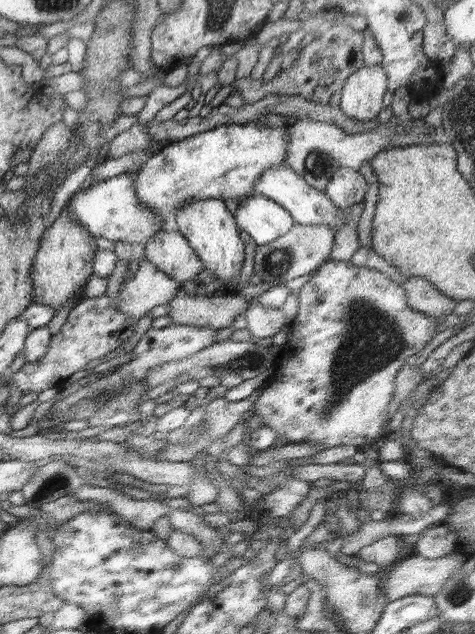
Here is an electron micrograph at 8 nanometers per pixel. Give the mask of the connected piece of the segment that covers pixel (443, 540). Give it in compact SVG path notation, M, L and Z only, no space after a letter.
M446 523L434 524L425 529L415 542L415 555L428 560L445 557L457 549L458 535Z

